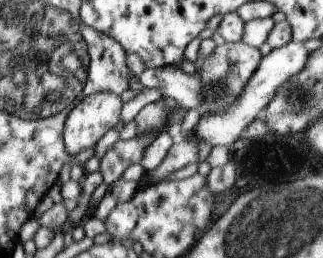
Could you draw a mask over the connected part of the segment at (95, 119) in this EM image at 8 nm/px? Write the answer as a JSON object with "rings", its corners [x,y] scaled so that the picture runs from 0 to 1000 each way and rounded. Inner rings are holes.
{"rings":[[[319,353],[235,403],[198,477],[198,570],[214,609],[297,566],[328,508],[359,492],[381,399],[375,368]]]}

